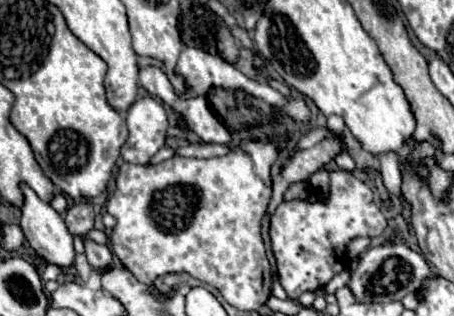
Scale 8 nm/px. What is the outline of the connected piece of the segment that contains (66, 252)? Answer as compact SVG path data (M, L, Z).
M23 186L23 194L25 194L25 204L21 208L23 216L21 216L21 230L27 238L27 242L31 244L31 248L47 260L47 264L55 264L59 268L73 268L75 266L75 248L73 248L73 236L69 234L65 220L43 200L37 198L37 194L33 190L29 190L27 186Z

